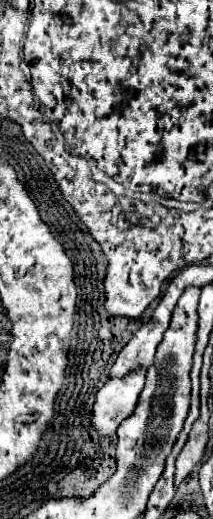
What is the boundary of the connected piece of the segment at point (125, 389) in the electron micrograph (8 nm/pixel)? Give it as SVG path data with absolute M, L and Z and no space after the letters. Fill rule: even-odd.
M136 369L120 379L108 379L106 385L98 391L92 409L92 425L102 435L116 433L118 425L132 415L138 395L144 389L144 377L146 371Z

